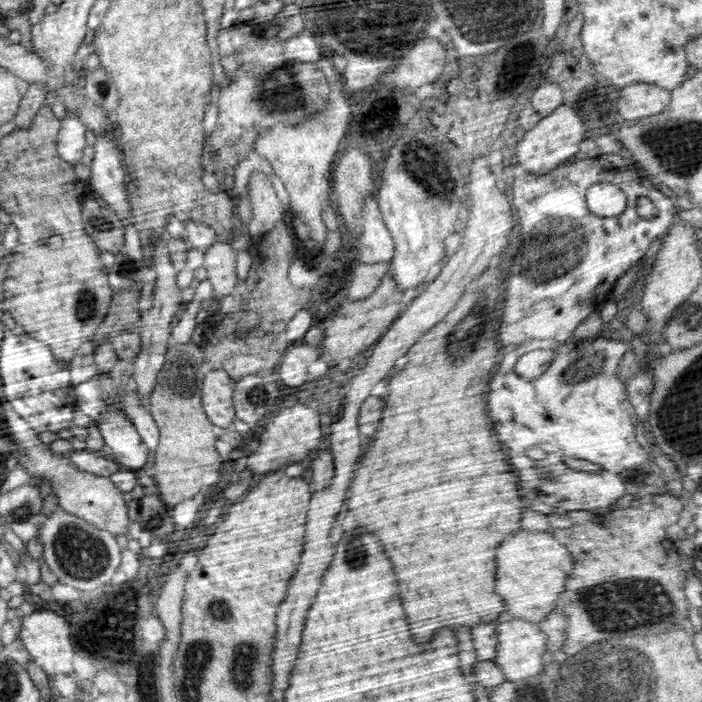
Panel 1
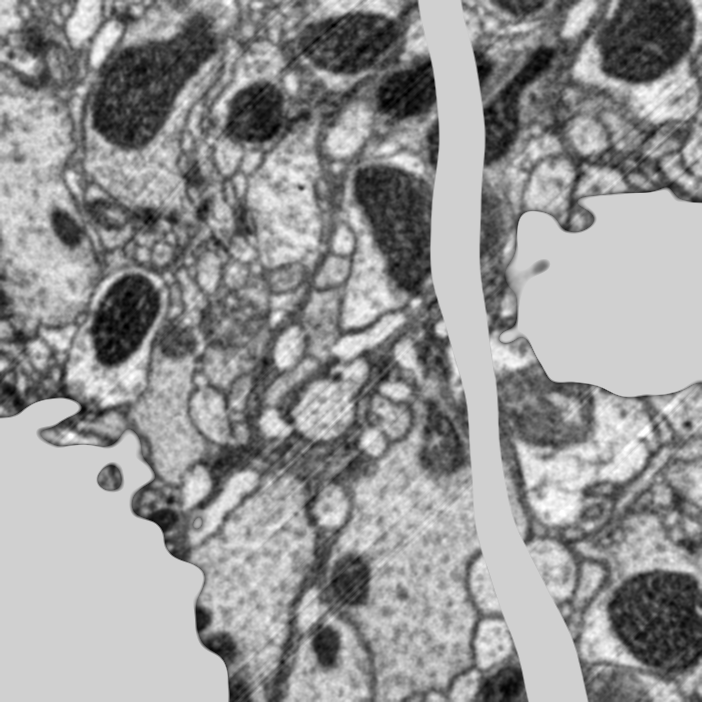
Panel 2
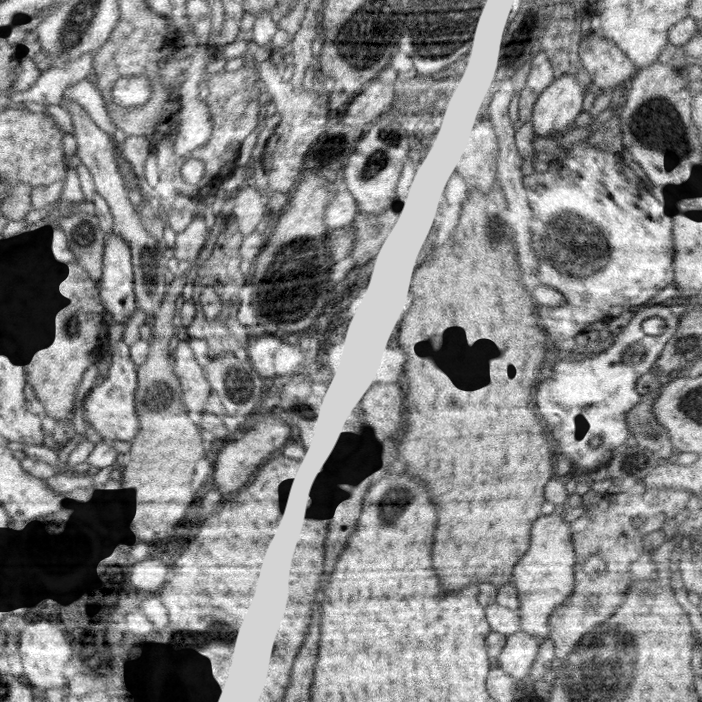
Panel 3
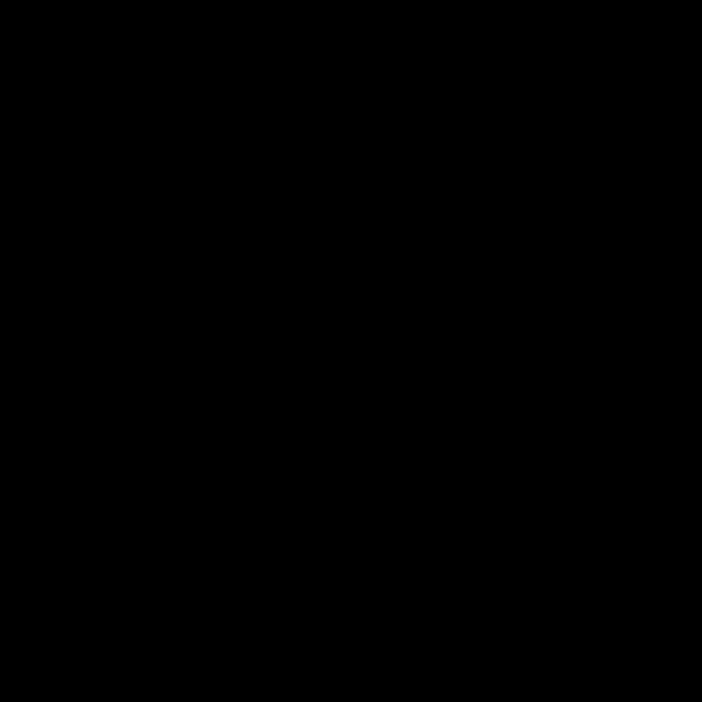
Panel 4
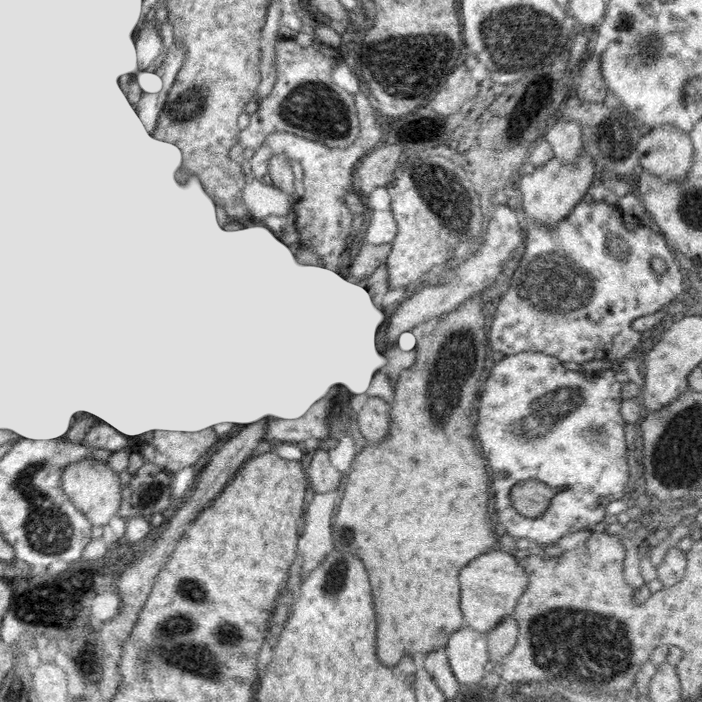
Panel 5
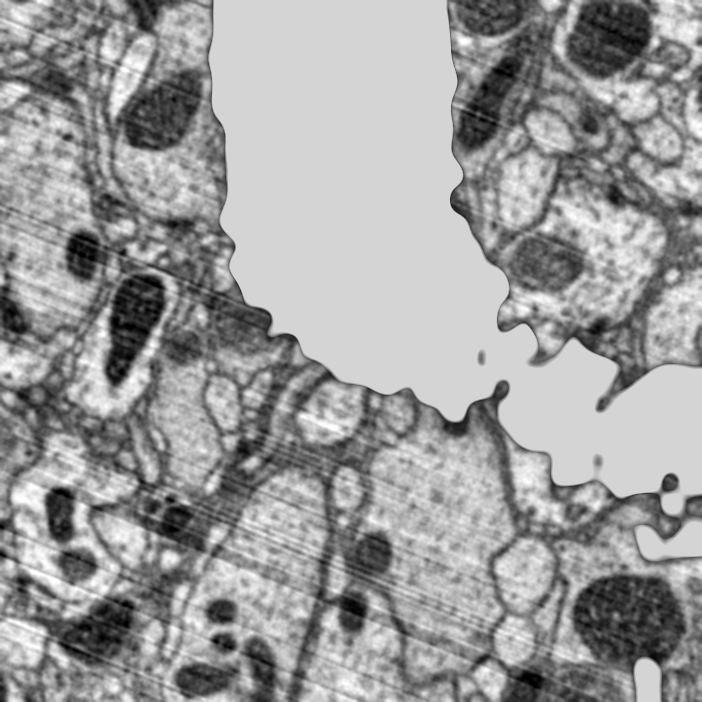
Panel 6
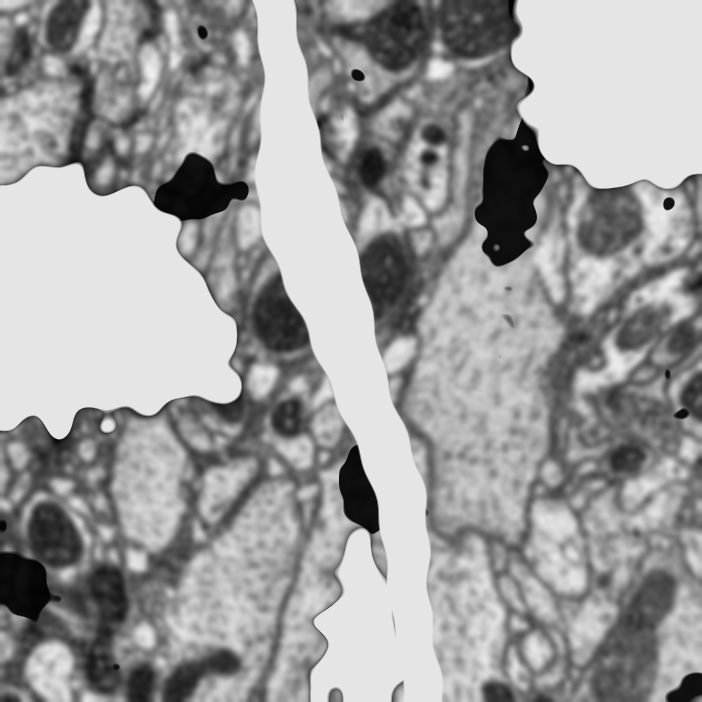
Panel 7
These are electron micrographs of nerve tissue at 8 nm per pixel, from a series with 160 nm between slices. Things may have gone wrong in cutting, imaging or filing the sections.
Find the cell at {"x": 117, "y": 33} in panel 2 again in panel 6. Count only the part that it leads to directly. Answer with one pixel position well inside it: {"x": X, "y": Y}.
{"x": 128, "y": 78}

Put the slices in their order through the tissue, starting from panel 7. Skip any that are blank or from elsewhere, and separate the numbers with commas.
7, 3, 1, 5, 6, 2

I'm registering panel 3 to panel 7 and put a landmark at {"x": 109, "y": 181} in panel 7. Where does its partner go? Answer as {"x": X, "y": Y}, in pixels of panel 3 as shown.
{"x": 116, "y": 186}

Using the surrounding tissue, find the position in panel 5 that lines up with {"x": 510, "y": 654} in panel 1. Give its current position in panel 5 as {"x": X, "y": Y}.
{"x": 457, "y": 667}

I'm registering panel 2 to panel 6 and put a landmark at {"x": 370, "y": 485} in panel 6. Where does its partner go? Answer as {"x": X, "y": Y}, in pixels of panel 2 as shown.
{"x": 354, "y": 488}

